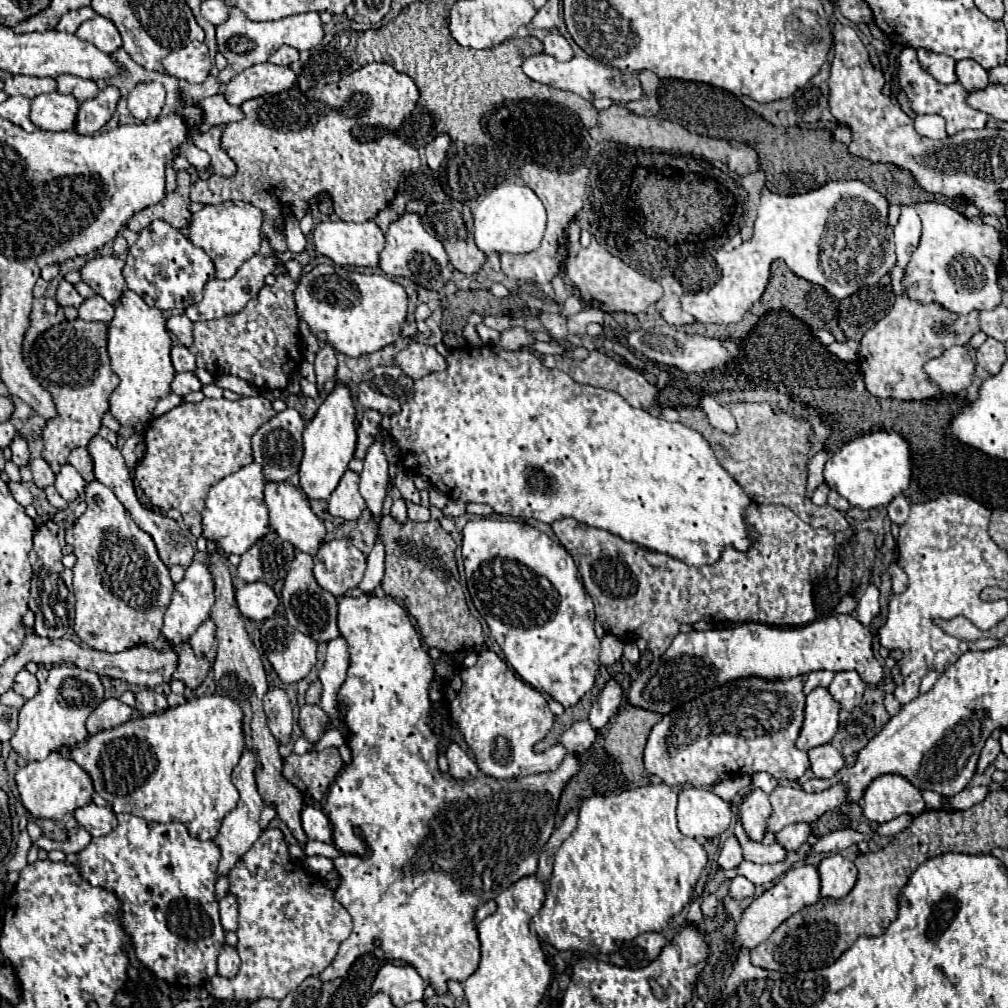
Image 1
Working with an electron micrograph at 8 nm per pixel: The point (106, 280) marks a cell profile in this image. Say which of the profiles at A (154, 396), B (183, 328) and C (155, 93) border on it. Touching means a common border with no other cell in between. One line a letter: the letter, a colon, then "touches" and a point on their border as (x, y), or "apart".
A: touches (120, 298)
B: apart
C: apart

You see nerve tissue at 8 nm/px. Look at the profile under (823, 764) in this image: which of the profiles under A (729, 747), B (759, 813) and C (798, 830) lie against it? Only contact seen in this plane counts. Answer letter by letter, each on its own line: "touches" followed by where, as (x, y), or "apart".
A: touches (808, 759)
B: apart
C: apart

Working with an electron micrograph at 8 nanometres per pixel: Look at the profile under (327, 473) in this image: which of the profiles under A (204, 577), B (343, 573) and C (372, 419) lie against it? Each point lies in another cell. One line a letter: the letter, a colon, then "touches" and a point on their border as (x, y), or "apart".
A: apart
B: apart
C: touches (356, 439)

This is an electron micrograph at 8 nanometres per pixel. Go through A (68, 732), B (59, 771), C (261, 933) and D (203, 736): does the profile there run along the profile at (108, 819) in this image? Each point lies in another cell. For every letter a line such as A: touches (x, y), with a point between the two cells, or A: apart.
A: apart
B: touches (81, 806)
C: apart
D: touches (112, 809)

